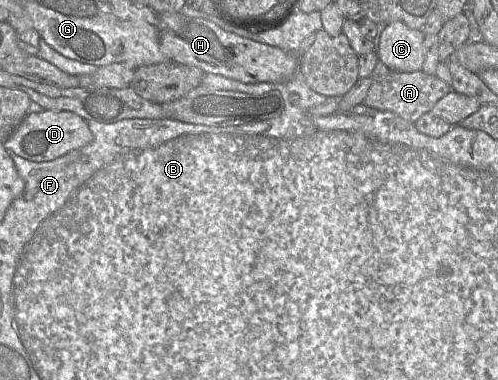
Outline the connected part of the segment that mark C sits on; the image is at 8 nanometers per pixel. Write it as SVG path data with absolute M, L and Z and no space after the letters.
M400 21L389 23L380 36L378 59L393 71L419 71L424 62L424 39L420 29L410 29Z

